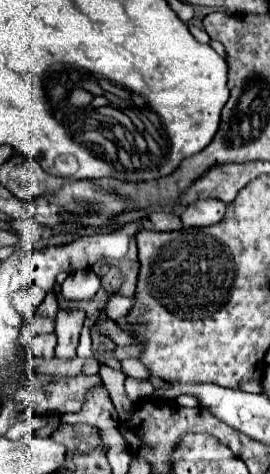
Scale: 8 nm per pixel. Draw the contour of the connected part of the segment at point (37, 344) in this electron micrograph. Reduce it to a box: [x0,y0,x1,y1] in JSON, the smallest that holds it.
[31,334,55,356]

